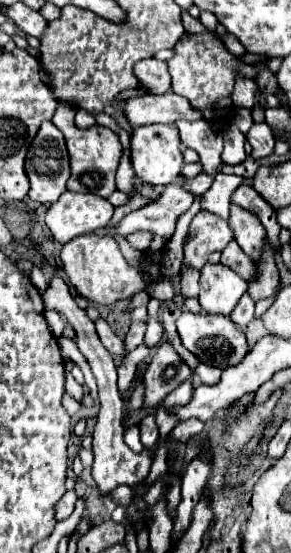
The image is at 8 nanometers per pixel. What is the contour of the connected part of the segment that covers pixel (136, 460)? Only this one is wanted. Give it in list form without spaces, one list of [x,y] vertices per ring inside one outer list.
[[[53,273],[51,281],[49,281],[49,287],[41,295],[43,295],[45,309],[55,309],[57,313],[63,313],[67,317],[69,325],[75,329],[75,333],[77,333],[75,339],[77,339],[79,351],[89,361],[91,371],[93,371],[93,375],[97,379],[97,385],[99,385],[101,411],[97,415],[97,425],[95,425],[95,431],[93,431],[93,455],[95,455],[93,479],[95,479],[97,487],[101,489],[103,495],[109,495],[117,485],[123,485],[123,483],[129,485],[129,487],[139,485],[149,475],[153,455],[157,453],[157,445],[151,447],[151,449],[143,449],[143,453],[137,453],[137,455],[125,445],[125,441],[123,441],[123,425],[119,425],[119,411],[123,411],[123,401],[121,401],[121,395],[117,391],[117,373],[115,373],[115,361],[113,361],[113,357],[109,357],[107,349],[101,345],[101,341],[99,341],[99,337],[95,333],[93,321],[75,303],[75,299],[71,295],[71,289],[61,279],[61,275]]]

